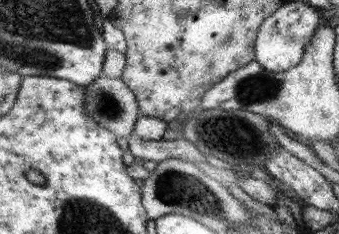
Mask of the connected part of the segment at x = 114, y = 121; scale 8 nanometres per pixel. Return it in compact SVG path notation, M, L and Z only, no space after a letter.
M100 77L84 87L84 114L98 126L127 138L140 116L135 96L120 78Z

